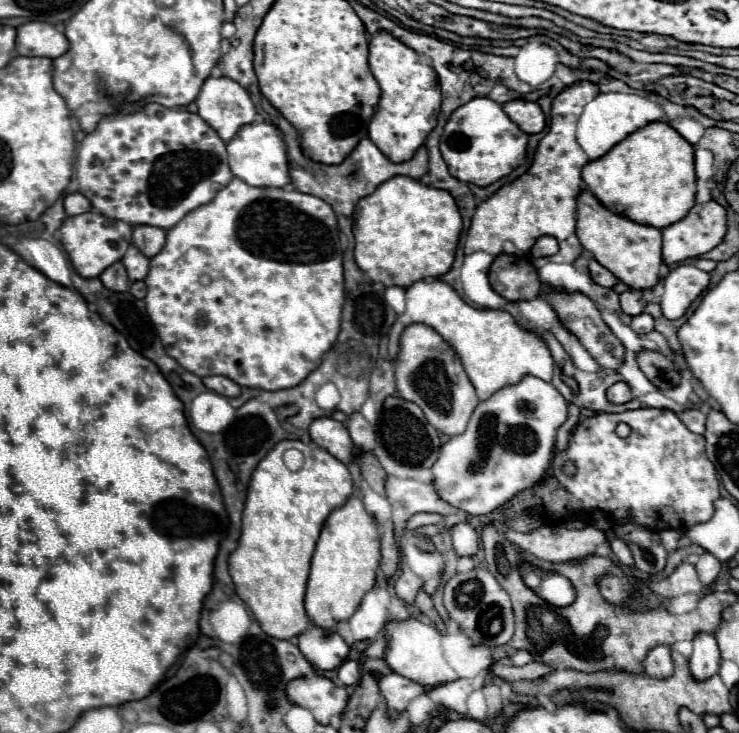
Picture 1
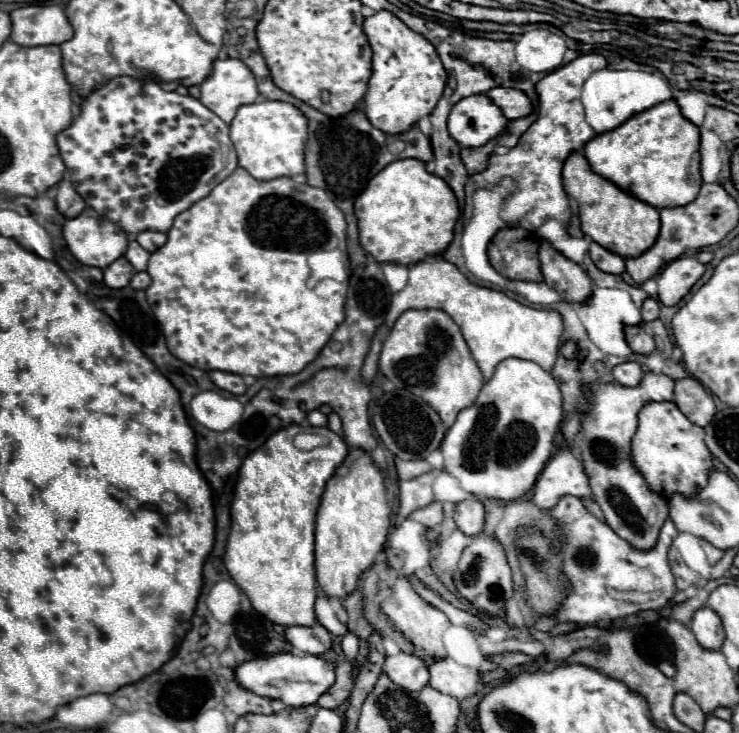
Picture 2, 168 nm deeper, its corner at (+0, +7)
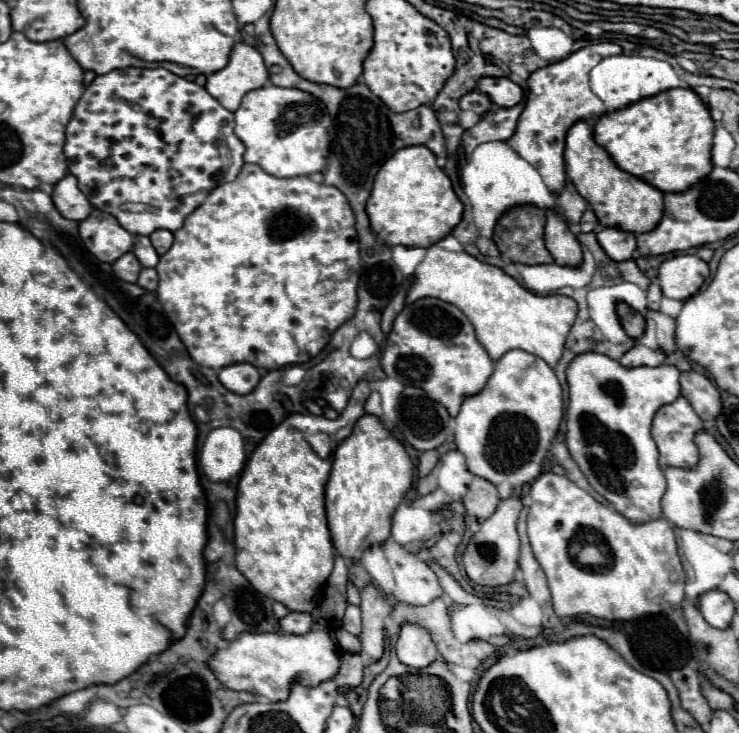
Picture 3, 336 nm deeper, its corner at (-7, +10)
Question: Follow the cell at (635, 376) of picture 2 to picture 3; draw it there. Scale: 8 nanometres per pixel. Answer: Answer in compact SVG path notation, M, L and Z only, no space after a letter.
M635 344L631 350L627 350L623 356L621 356L621 364L627 366L627 368L635 368L635 366L659 366L659 364L665 364L665 350L661 348L647 348L643 344Z

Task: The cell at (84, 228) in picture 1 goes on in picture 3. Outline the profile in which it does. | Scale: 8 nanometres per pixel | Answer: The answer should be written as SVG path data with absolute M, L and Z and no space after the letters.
M93 210L79 222L79 234L87 250L101 262L115 262L133 248L133 236L117 222L113 214Z

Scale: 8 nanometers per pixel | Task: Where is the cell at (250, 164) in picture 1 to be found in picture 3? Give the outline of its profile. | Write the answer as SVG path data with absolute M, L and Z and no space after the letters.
M263 86L243 96L235 112L235 134L245 144L245 163L257 164L271 176L309 176L323 172L329 160L331 118L323 102L299 88Z

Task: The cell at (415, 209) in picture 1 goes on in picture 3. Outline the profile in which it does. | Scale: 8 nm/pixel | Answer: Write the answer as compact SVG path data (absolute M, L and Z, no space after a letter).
M407 146L397 150L375 176L367 214L373 232L389 246L433 246L445 238L459 222L463 204L453 192L451 180L437 166L435 154L427 146Z

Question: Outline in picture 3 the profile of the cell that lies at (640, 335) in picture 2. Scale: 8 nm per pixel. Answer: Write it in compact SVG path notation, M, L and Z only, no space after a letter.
M619 302L617 304L617 316L619 316L621 326L627 332L627 336L639 338L643 334L643 330L645 330L645 318L637 310L633 310L625 302Z

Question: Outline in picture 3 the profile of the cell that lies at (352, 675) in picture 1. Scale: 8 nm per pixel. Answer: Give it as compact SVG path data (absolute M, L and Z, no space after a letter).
M349 604L347 610L345 610L345 618L343 618L343 624L341 624L341 626L343 626L347 632L359 636L359 630L361 630L361 608Z

